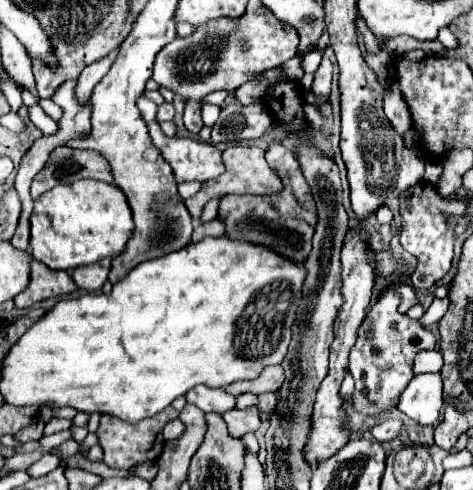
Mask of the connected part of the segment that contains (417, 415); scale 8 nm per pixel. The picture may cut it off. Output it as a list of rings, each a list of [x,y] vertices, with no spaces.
[[[423,373],[415,375],[399,397],[397,409],[419,425],[435,425],[441,415],[441,374]]]

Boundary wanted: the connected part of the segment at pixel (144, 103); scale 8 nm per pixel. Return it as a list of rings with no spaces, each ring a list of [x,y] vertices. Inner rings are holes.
[[[141,97],[141,99],[137,101],[137,107],[139,107],[139,111],[141,111],[141,115],[143,115],[143,119],[145,119],[147,123],[157,117],[157,105],[155,105],[153,101]]]

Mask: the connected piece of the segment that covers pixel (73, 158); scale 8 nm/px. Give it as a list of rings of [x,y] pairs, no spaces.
[[[57,147],[45,167],[35,175],[31,185],[31,197],[37,199],[41,193],[53,189],[61,183],[73,183],[77,179],[97,179],[105,183],[113,183],[111,167],[107,159],[91,149],[71,149]]]

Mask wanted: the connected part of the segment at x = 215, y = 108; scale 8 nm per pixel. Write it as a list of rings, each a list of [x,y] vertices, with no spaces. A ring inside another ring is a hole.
[[[205,103],[205,105],[203,105],[203,111],[201,111],[203,124],[212,127],[216,123],[217,117],[219,117],[219,111],[221,111],[219,105]]]

